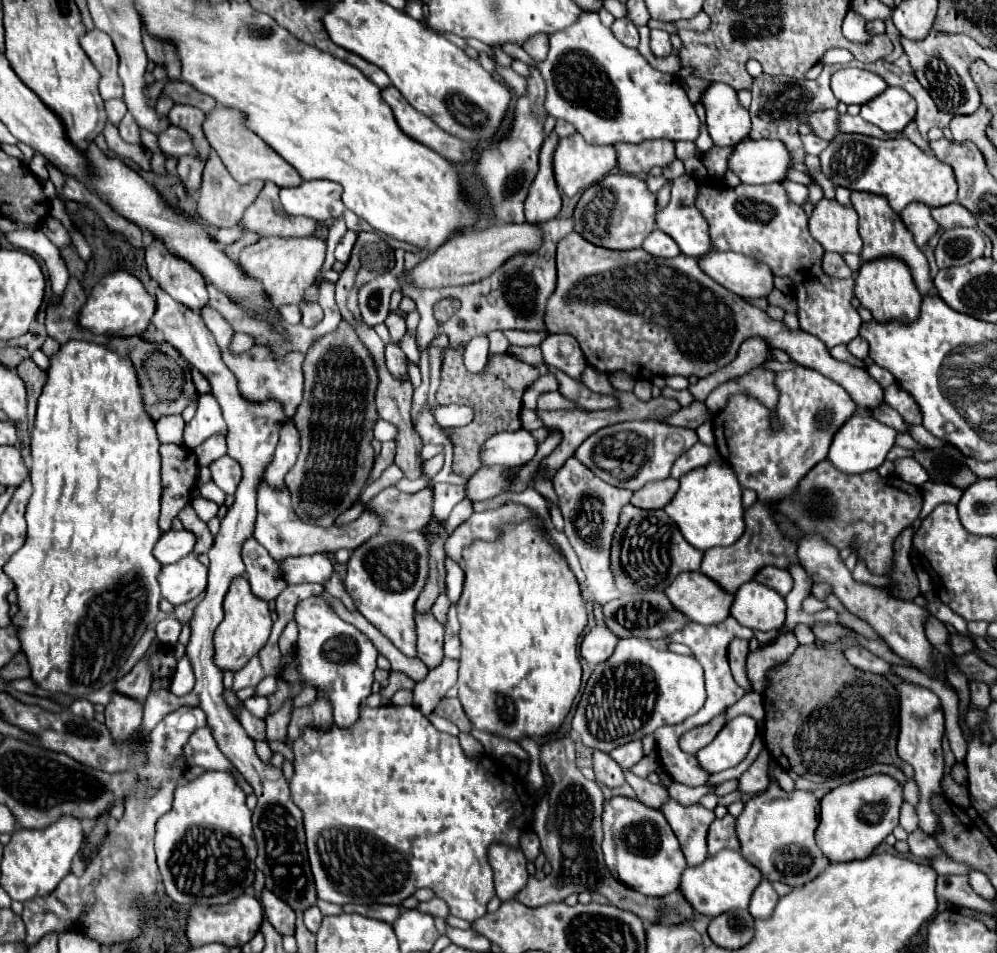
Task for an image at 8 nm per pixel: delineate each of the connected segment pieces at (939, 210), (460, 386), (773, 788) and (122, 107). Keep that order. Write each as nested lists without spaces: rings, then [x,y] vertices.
[[[960,203],[936,207],[936,209],[932,209],[932,217],[934,217],[934,221],[936,221],[942,229],[952,229],[952,227],[976,227],[976,219],[974,219],[972,213],[970,213],[968,209],[964,209]]]
[[[450,347],[444,353],[442,359],[442,371],[440,371],[440,387],[436,391],[438,401],[442,405],[448,403],[460,403],[460,405],[472,405],[474,409],[474,421],[462,429],[442,429],[444,435],[452,441],[454,445],[454,459],[452,459],[452,469],[456,475],[470,479],[474,471],[482,465],[480,463],[480,447],[484,441],[500,431],[512,431],[520,429],[520,409],[522,409],[522,395],[532,385],[540,373],[536,367],[516,359],[514,355],[500,353],[500,355],[490,355],[486,367],[480,373],[470,373],[466,371],[462,363],[464,347]]]
[[[770,783],[764,793],[750,797],[740,819],[736,821],[736,833],[744,859],[758,867],[768,881],[800,887],[816,879],[830,865],[814,841],[814,831],[818,827],[818,805],[820,801],[810,791],[786,793],[774,783]]]
[[[108,99],[108,101],[104,103],[104,107],[106,107],[106,113],[108,113],[110,123],[118,125],[120,119],[124,117],[124,113],[126,113],[126,103],[124,103],[122,99]]]

